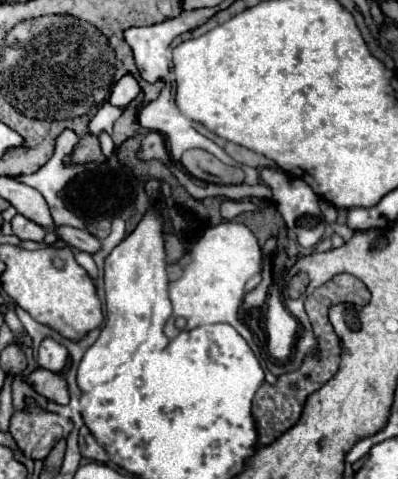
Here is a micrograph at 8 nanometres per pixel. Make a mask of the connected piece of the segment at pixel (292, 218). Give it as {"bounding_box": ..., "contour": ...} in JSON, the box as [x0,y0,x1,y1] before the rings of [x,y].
{"bounding_box":[261,169,325,249],"contour":[[[261,169],[261,179],[273,189],[273,199],[277,201],[277,209],[283,215],[287,229],[297,233],[299,245],[305,249],[315,247],[325,231],[325,217],[319,209],[319,197],[315,195],[315,191],[305,181],[291,179],[283,171],[275,171],[275,169]]]}

